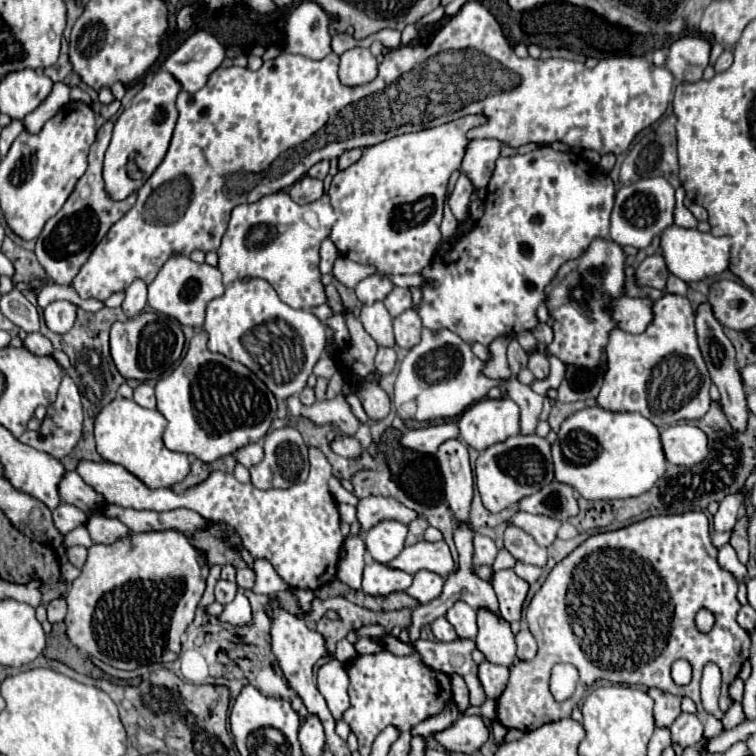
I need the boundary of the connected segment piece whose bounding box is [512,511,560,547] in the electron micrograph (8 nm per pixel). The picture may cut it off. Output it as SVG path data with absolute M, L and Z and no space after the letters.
M518 511L512 517L512 521L514 521L516 527L526 529L536 539L536 543L542 545L542 547L548 547L550 543L554 543L556 533L560 529L560 521L550 519L548 515L530 515L530 513Z

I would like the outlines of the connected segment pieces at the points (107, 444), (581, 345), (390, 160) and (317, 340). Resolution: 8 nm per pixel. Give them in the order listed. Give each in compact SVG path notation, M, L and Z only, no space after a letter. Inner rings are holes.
M116 397L112 403L102 407L94 421L94 437L96 449L108 463L118 463L142 479L150 489L156 487L172 487L174 483L182 481L188 471L188 455L166 449L162 441L162 433L166 427L166 417L158 409L144 409L138 403Z
M594 239L590 247L580 255L578 259L566 261L556 277L546 287L546 299L544 305L550 311L550 317L554 319L554 341L548 345L548 355L558 357L564 365L576 365L586 369L596 369L600 365L602 351L606 349L608 335L612 329L616 329L616 321L612 317L612 299L624 295L624 275L626 267L626 255L622 245L610 241L610 239ZM576 283L584 283L586 293L590 297L588 307L582 309L578 301L570 299L570 291Z
M466 115L432 129L398 135L394 139L386 139L378 145L366 147L360 161L356 161L344 171L338 171L332 179L328 195L332 199L332 207L338 219L342 219L334 223L330 233L330 239L340 249L340 255L362 265L372 265L382 275L420 273L432 261L436 245L442 237L440 223L446 203L446 189L450 175L462 169L462 159L470 143L466 133L472 127L484 123L486 115Z
M264 279L234 281L228 285L222 297L208 303L204 331L210 337L210 351L246 365L282 401L298 395L306 387L328 343L328 325L308 309L294 309L282 303Z

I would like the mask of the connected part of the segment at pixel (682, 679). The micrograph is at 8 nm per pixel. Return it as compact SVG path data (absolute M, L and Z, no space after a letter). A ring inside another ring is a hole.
M684 659L677 660L672 664L671 676L676 684L687 685L692 679L692 667Z

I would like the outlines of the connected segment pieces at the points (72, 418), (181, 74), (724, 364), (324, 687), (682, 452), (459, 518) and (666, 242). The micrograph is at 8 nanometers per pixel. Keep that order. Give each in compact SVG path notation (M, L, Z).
M64 375L62 383L60 383L60 391L58 391L58 397L52 405L48 405L48 413L40 425L38 431L26 431L18 437L20 443L24 445L30 445L38 451L44 451L56 459L64 459L74 447L76 443L80 441L82 437L82 403L80 403L80 393L78 393L78 387L76 383L72 381L70 375Z
M196 31L190 35L168 59L164 61L166 71L178 79L184 91L198 91L208 75L220 67L224 61L224 47L218 39L206 31Z
M702 303L698 307L698 313L696 313L696 331L698 331L698 343L700 343L700 351L702 351L702 357L708 365L708 371L710 371L710 377L712 377L712 383L720 389L720 403L722 403L722 409L728 417L728 423L734 431L742 433L746 431L746 423L748 423L748 409L746 409L746 399L744 399L744 385L742 385L742 379L738 375L738 367L736 367L736 361L734 361L734 347L730 343L730 339L724 335L722 331L722 325L720 321L712 315L712 309L708 303Z
M330 659L326 665L322 665L318 671L318 689L326 699L334 719L340 721L344 711L350 707L348 673L344 669L344 663L340 663L338 659Z
M678 423L660 429L666 461L672 465L694 465L706 457L706 433L694 425Z
M450 439L438 449L438 463L446 485L446 503L456 523L466 523L472 503L474 477L468 463L468 449L458 439Z
M672 225L662 233L662 255L666 259L668 271L686 283L708 279L728 269L730 247L732 247L730 237L714 237L712 233L702 233L698 229L682 229Z

